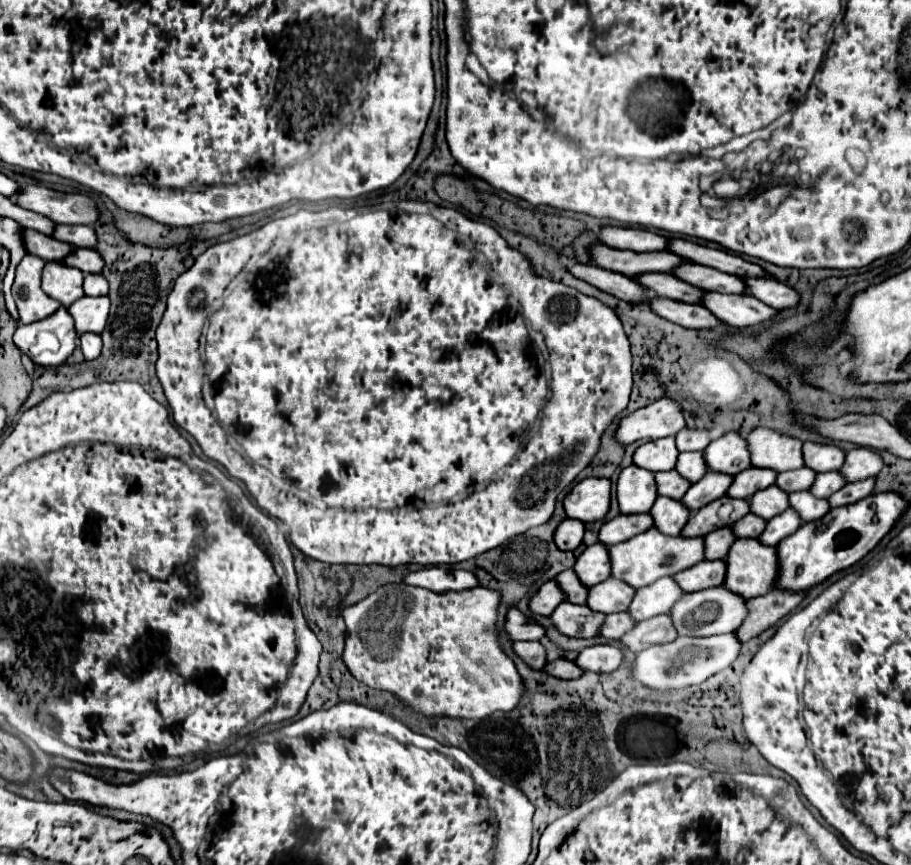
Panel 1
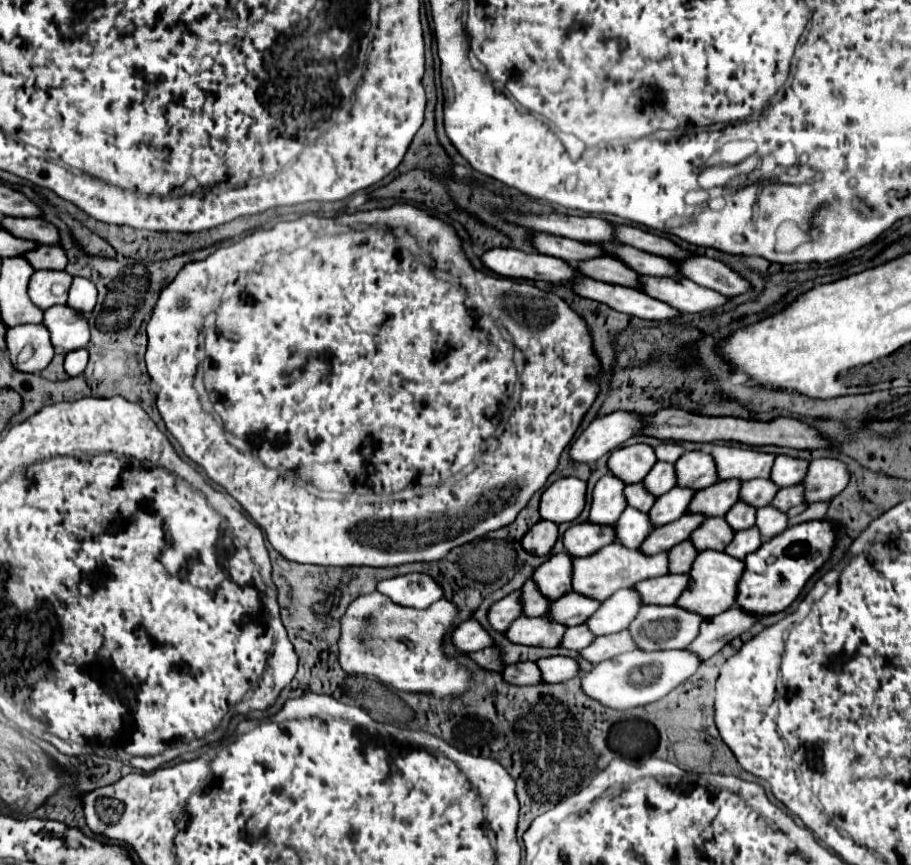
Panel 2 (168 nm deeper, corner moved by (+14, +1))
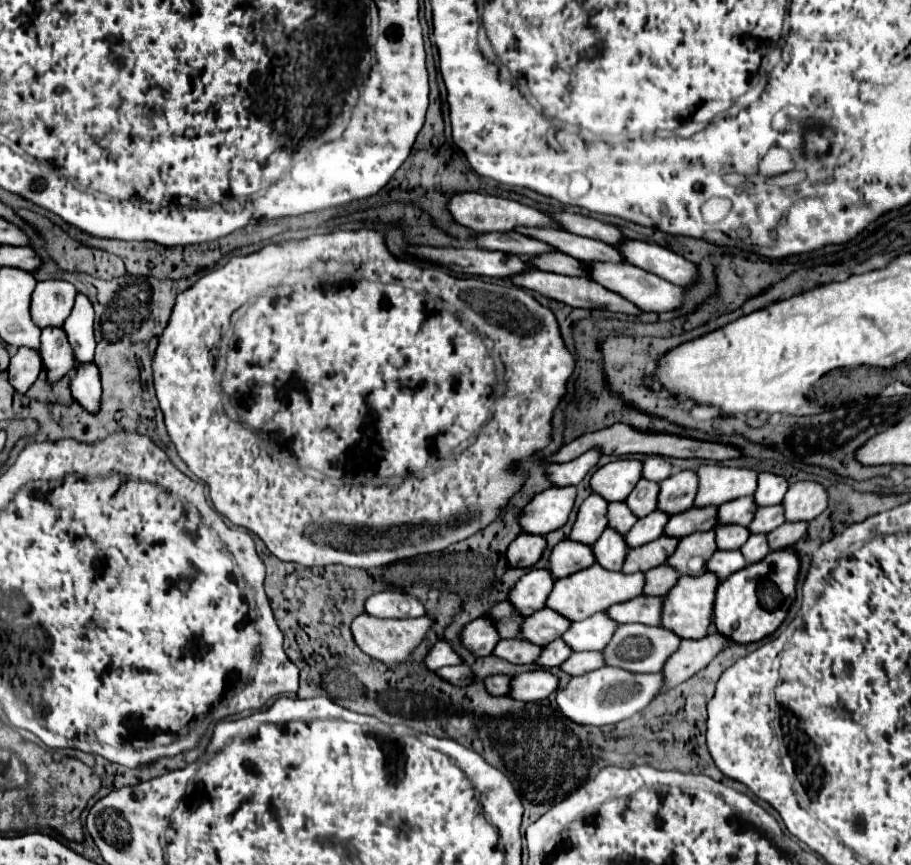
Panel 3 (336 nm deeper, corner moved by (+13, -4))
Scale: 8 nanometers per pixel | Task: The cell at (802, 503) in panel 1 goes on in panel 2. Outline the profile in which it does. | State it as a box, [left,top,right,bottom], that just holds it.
[757,506,789,540]

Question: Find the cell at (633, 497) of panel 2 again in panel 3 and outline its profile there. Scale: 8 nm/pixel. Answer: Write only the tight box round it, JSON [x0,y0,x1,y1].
[608,503,636,533]

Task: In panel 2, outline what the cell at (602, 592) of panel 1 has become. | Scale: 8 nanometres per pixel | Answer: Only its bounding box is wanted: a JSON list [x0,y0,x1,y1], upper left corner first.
[549,592,601,626]

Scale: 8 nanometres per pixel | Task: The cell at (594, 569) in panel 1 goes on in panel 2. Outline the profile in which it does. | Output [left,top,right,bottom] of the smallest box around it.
[533,552,573,598]

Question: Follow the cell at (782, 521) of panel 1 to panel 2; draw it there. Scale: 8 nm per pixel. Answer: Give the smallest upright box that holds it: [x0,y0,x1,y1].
[725,526,763,558]

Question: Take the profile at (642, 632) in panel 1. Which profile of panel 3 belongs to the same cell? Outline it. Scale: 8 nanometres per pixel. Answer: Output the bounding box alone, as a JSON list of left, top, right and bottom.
[560,653,604,677]

